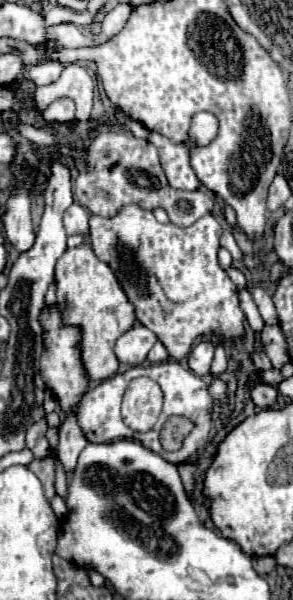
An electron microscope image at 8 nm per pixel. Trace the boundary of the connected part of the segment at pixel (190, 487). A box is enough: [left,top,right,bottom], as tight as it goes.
[178,464,196,498]

